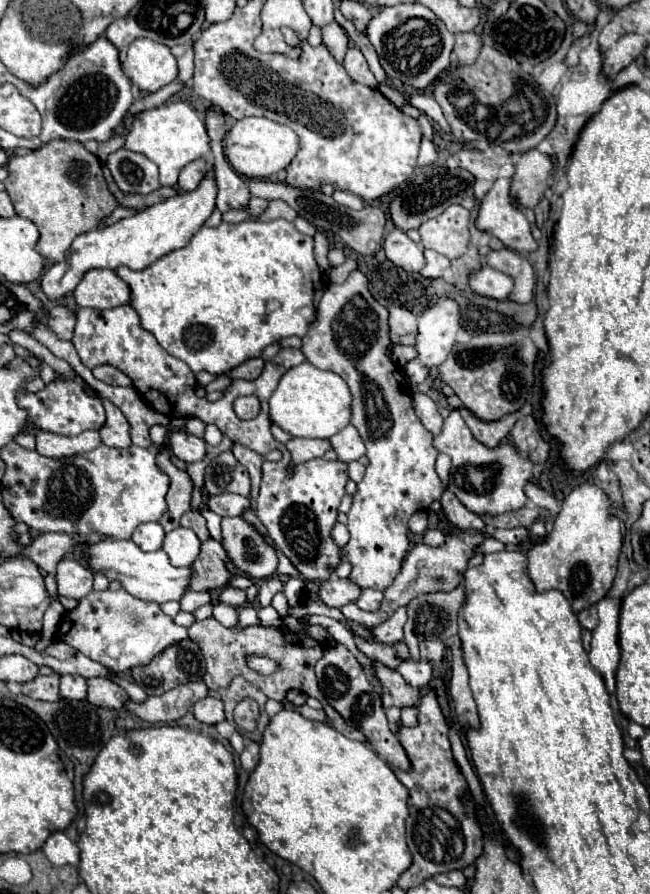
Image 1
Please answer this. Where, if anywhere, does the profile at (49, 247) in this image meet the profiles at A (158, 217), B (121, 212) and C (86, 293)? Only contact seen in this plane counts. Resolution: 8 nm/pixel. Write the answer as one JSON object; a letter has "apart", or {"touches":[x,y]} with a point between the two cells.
{"A":{"touches":[71,244]},"B":{"touches":[109,215]},"C":"apart"}

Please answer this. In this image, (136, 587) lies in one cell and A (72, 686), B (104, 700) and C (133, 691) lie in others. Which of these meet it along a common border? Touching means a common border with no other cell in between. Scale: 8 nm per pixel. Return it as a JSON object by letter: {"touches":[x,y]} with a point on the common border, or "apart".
{"A":"apart","B":"apart","C":"apart"}

